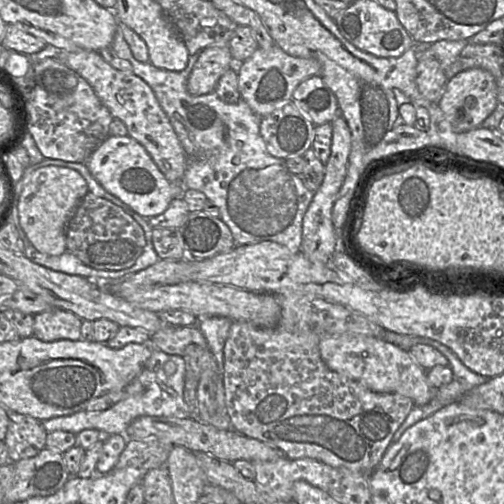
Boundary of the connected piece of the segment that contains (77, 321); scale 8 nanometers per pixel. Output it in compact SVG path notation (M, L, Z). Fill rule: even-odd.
M52 309L34 315L33 336L44 341L81 339L83 320L72 312Z

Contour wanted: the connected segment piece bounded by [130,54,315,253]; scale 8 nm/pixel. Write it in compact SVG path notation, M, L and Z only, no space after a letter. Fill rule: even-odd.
M190 55L188 64L182 71L160 69L150 62L130 62L132 72L154 91L186 153L186 169L183 176L186 187L204 193L207 200L218 207L219 218L231 230L235 246L273 241L286 246L293 253L302 252L303 217L315 192L304 185L299 175L289 171L285 159L269 154L260 134L261 117L255 114L244 100L226 103L214 91L202 95L191 95L188 92L188 78L198 56Z

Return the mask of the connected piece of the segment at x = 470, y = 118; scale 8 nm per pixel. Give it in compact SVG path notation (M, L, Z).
M481 68L462 71L448 80L442 95L438 99L439 108L456 133L464 133L480 127L495 110L496 105L496 81L491 73Z

